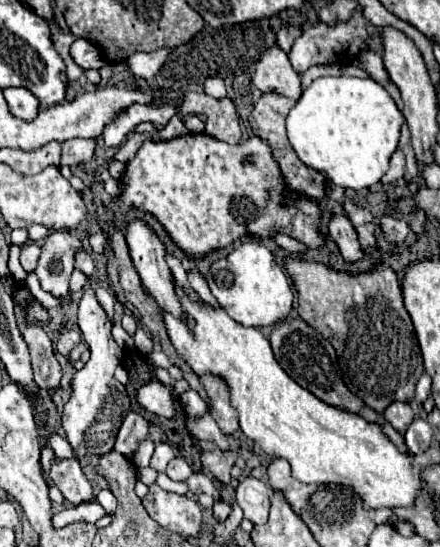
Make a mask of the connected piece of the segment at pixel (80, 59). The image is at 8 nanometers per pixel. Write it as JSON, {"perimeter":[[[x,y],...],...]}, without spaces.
{"perimeter":[[[75,39],[69,53],[71,53],[73,61],[75,61],[81,69],[99,69],[99,67],[105,65],[105,61],[99,57],[99,51],[97,51],[95,45],[91,45],[89,41]]]}

